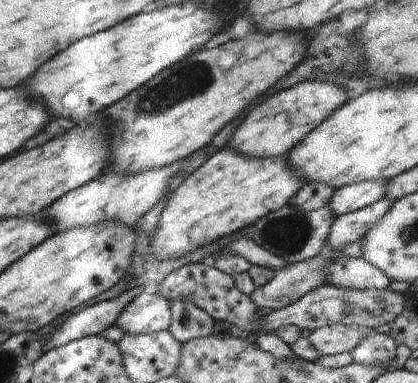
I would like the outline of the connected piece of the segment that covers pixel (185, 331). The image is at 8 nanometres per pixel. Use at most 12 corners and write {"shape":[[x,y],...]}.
{"shape":[[192,302],[170,303],[168,331],[181,343],[213,332],[215,320]]}

